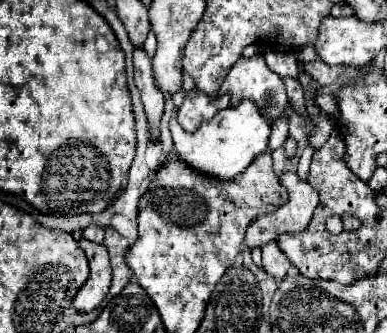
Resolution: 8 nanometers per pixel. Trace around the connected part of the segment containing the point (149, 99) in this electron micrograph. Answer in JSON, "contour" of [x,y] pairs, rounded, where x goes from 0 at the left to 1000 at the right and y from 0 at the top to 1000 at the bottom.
{"contour":[[[359,144],[349,150],[344,198],[349,198],[349,258],[364,282],[364,306],[370,306],[380,372],[385,372],[385,402],[390,402],[390,420],[406,426],[411,420],[411,360],[421,348],[426,288],[390,234],[390,174],[380,168],[375,150],[359,150]]]}

